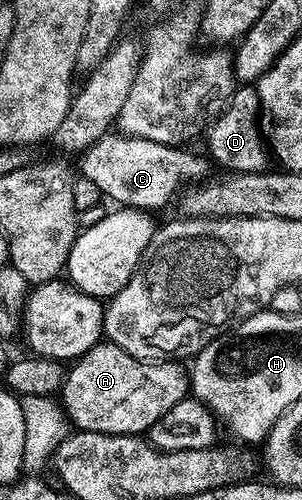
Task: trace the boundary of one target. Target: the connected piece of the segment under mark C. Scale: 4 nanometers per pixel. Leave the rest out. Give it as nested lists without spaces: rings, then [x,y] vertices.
[[[110,132],[104,134],[91,148],[80,155],[81,170],[80,173],[87,180],[91,180],[100,188],[102,195],[106,199],[110,198],[113,204],[121,208],[132,208],[134,210],[143,210],[154,212],[160,206],[165,206],[173,198],[173,193],[180,186],[185,186],[188,182],[200,183],[205,173],[208,172],[211,162],[208,157],[200,158],[197,154],[192,154],[189,148],[179,146],[168,146],[159,144],[155,140],[143,140],[142,138],[130,138],[128,134],[120,132]]]

